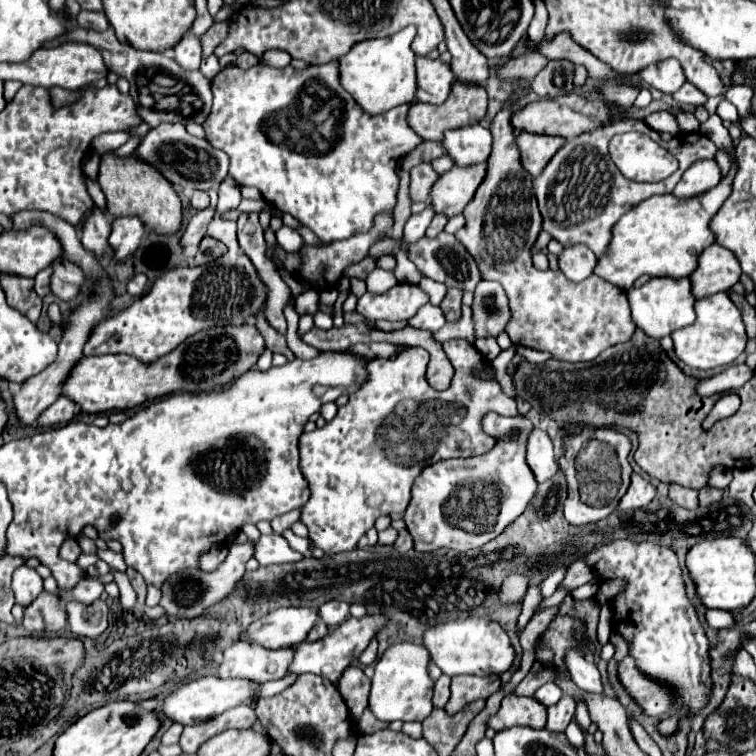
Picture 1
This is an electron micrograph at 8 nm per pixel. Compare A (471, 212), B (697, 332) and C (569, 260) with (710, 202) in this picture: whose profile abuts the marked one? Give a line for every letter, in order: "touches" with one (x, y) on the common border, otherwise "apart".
A: touches (610, 282)
B: apart
C: touches (595, 266)

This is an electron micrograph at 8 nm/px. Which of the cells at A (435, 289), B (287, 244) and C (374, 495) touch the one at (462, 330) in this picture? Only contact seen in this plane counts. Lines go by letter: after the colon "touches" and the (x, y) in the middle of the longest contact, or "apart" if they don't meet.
A: apart
B: apart
C: touches (459, 337)

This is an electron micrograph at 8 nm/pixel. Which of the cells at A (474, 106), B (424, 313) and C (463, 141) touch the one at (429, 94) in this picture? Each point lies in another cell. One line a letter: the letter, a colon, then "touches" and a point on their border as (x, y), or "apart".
A: touches (439, 103)
B: apart
C: apart

